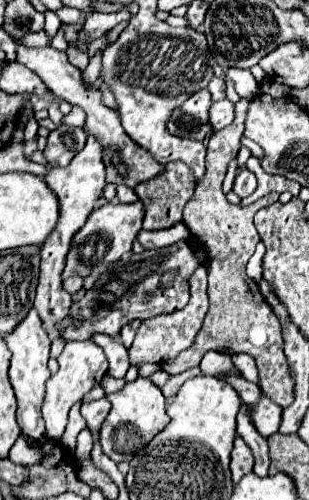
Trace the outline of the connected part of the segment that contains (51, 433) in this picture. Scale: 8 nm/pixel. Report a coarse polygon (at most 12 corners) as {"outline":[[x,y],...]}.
{"outline":[[92,340],[66,342],[46,382],[46,436],[62,438],[68,410],[106,374]]}

